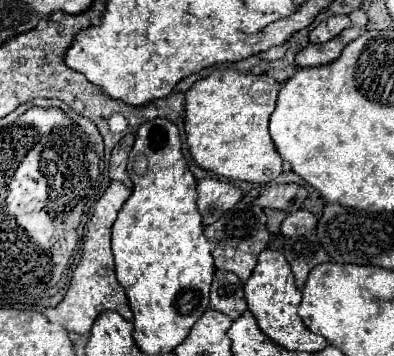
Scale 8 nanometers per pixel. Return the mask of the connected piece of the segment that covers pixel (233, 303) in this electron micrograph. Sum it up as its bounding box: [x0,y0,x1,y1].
[210,270,246,320]

